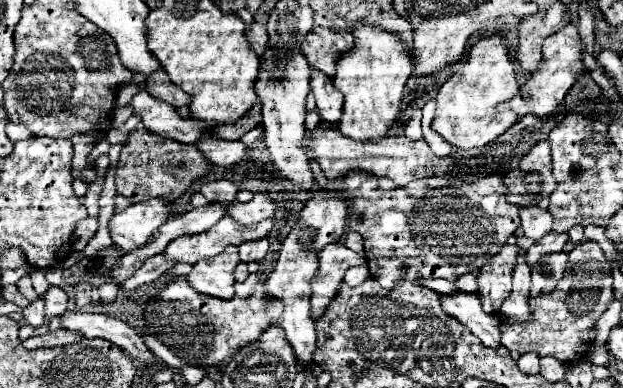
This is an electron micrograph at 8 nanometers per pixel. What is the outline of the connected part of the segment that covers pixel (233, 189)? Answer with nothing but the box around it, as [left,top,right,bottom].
[201,180,237,202]

